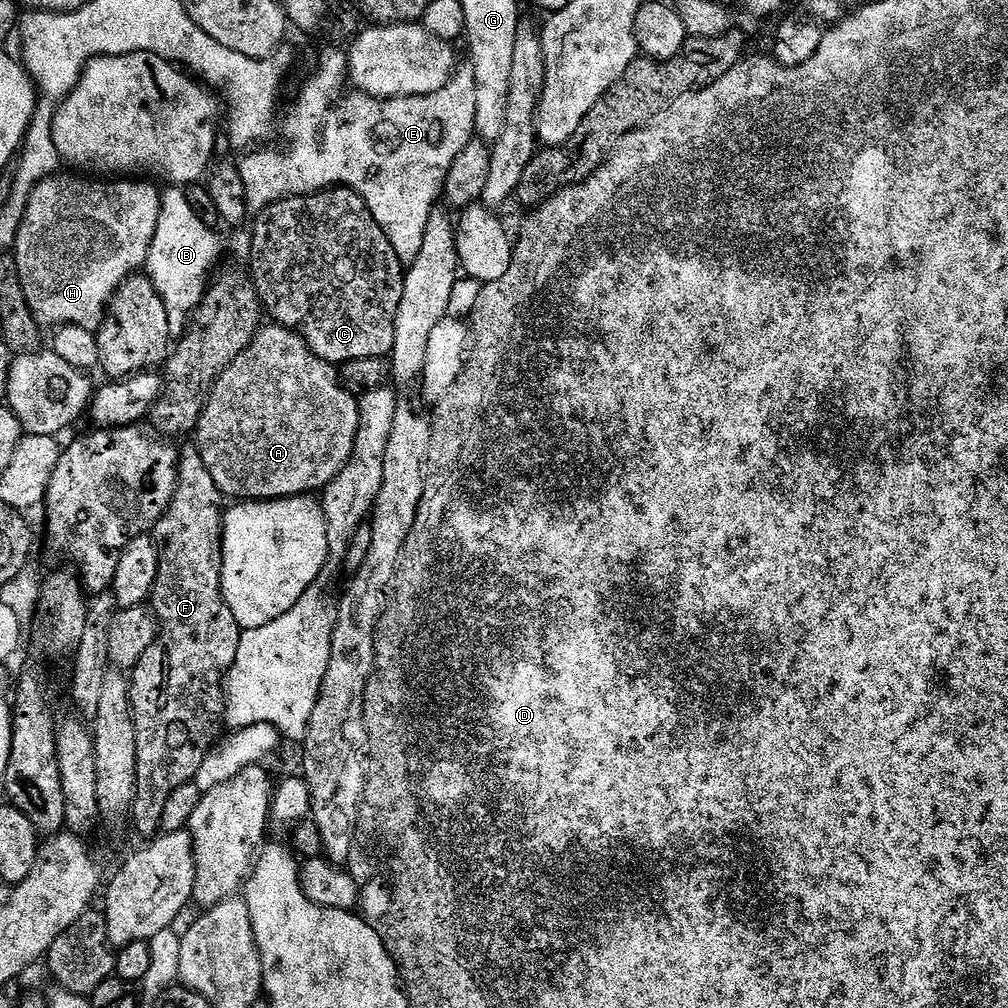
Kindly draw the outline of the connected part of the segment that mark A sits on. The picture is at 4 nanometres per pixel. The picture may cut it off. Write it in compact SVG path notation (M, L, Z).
M279 326L261 327L253 338L252 344L226 370L212 385L207 401L204 405L204 413L200 416L200 421L196 424L194 433L194 443L196 449L202 454L202 462L206 462L206 470L210 470L210 478L218 486L218 490L225 496L233 496L231 499L236 502L251 502L253 500L285 500L287 496L302 496L315 493L317 490L323 490L340 471L346 466L348 460L352 457L352 448L355 446L355 436L359 428L359 410L357 408L357 397L351 396L340 383L340 374L337 365L328 364L322 358L314 355L308 344L301 338L297 332L291 328L282 328Z

